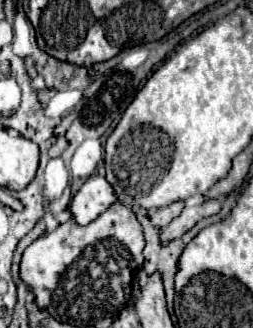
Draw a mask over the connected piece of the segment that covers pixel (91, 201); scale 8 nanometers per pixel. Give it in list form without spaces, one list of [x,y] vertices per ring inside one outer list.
[[[93,174],[73,196],[71,214],[77,224],[85,226],[115,202],[117,202],[117,196],[113,194],[113,186],[109,186],[105,176]]]

